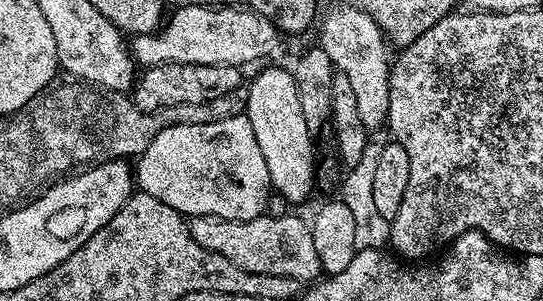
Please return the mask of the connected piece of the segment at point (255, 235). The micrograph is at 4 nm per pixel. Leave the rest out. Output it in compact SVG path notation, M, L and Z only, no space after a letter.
M264 213L249 222L194 216L189 223L191 236L207 251L221 253L242 271L265 276L289 277L300 283L314 282L323 270L310 226L295 215L271 214Z

